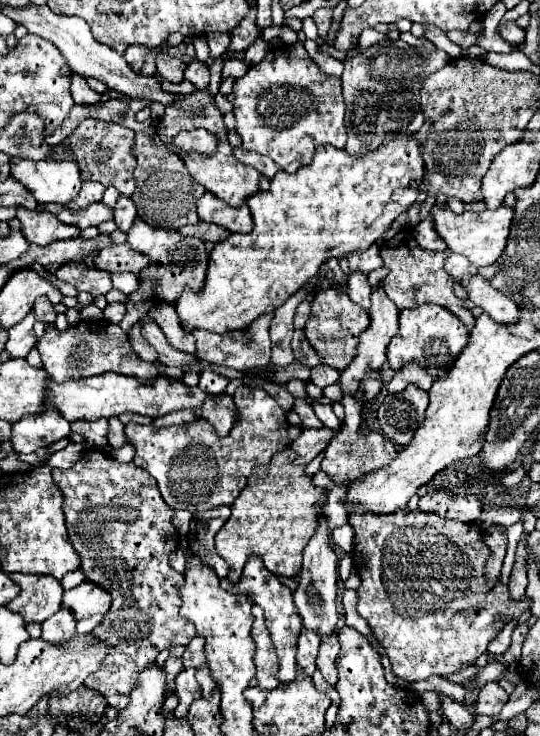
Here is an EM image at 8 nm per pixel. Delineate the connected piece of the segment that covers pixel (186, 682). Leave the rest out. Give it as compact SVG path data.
M187 668L187 670L183 670L179 676L177 676L177 680L175 680L175 684L177 684L177 690L175 690L175 694L179 696L179 706L175 708L175 716L177 718L183 718L183 716L187 716L187 710L189 710L189 704L193 702L193 700L199 700L201 698L201 686L197 684L197 680L195 680L195 668Z

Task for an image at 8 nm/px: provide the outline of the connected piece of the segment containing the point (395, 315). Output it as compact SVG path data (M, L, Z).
M379 282L377 288L373 288L371 292L371 300L373 300L373 306L369 310L369 328L359 336L359 354L357 358L351 362L351 366L347 370L341 372L341 378L339 378L339 384L343 388L343 394L351 394L355 396L357 394L357 388L363 380L363 376L369 372L369 370L377 370L383 366L385 362L385 350L387 350L387 344L389 340L397 334L397 320L399 320L399 308L393 304L393 300L387 296L387 292L383 290L383 284Z

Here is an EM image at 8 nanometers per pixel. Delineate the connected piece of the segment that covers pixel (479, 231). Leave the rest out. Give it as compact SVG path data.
M433 206L429 216L433 218L435 232L447 242L447 246L455 254L467 256L475 266L489 266L503 254L503 250L507 246L507 236L509 236L509 228L511 228L513 210L507 208L507 206L501 206L497 210L483 210L479 214L477 212L463 212L461 216L457 216L449 208Z

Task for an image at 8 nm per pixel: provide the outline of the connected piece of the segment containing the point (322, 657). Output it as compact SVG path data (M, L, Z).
M337 634L327 636L327 638L321 642L321 650L319 650L319 656L317 656L317 668L319 668L319 672L323 674L323 678L325 678L331 686L337 684L337 668L335 668L337 654L339 654Z

